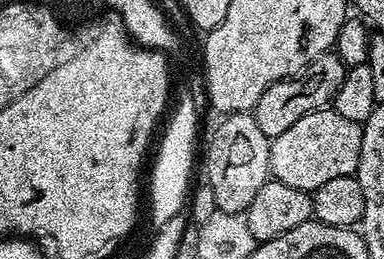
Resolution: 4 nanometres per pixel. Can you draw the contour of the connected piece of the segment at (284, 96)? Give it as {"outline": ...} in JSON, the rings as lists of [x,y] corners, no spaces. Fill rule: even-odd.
{"outline":[[[332,51],[324,52],[315,58],[306,68],[296,76],[288,76],[285,80],[275,82],[263,90],[257,105],[253,107],[255,122],[259,122],[259,130],[270,138],[283,134],[290,126],[295,126],[303,114],[311,114],[319,108],[324,108],[332,101],[343,82],[347,66]]]}

